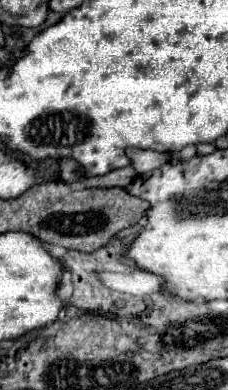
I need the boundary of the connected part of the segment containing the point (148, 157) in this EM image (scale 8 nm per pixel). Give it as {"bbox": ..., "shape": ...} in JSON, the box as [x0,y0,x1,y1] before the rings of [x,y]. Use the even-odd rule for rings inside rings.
{"bbox":[130,150,168,174],"shape":[[[130,150],[130,158],[136,172],[146,174],[146,172],[152,172],[152,168],[162,166],[168,160],[168,154],[160,154],[152,150]]]}

